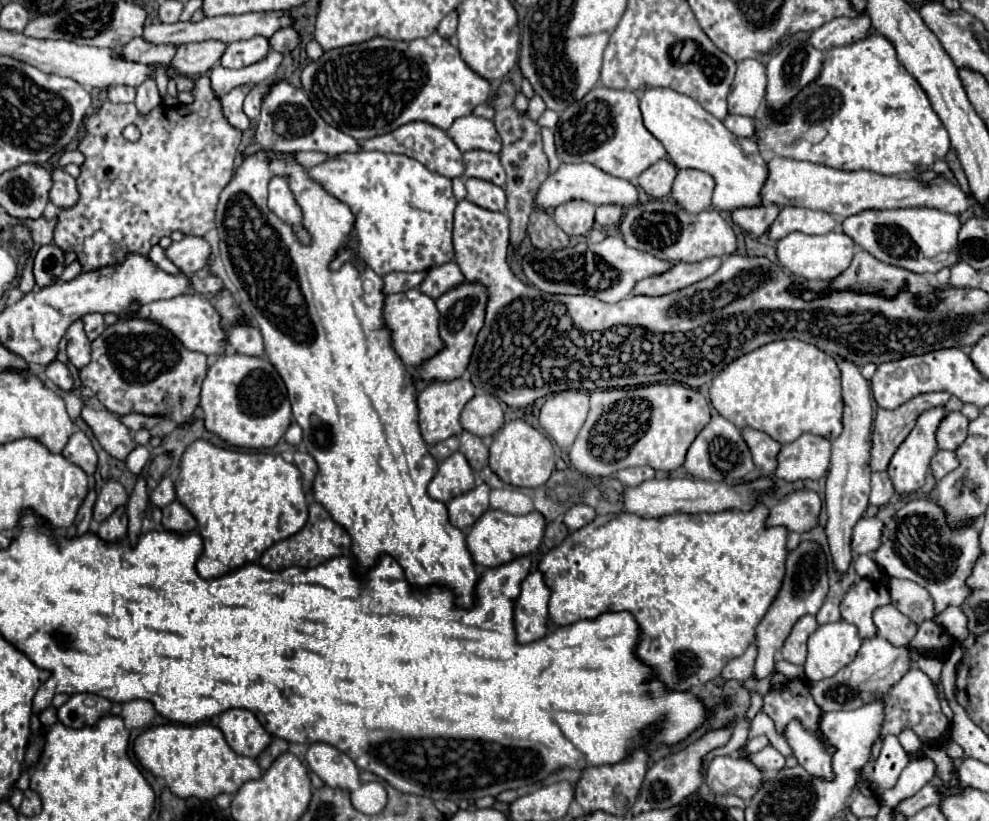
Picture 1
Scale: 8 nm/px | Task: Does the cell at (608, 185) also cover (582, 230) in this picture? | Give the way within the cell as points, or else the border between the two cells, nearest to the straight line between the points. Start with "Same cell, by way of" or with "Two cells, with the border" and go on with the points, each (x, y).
Two cells, with the border (551, 211), (556, 206), (570, 202), (570, 200), (585, 200), (596, 207)

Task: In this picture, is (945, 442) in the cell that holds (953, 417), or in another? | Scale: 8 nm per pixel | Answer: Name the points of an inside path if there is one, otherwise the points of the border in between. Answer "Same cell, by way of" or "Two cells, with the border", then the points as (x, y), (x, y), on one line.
Same cell, by way of (943, 437)

